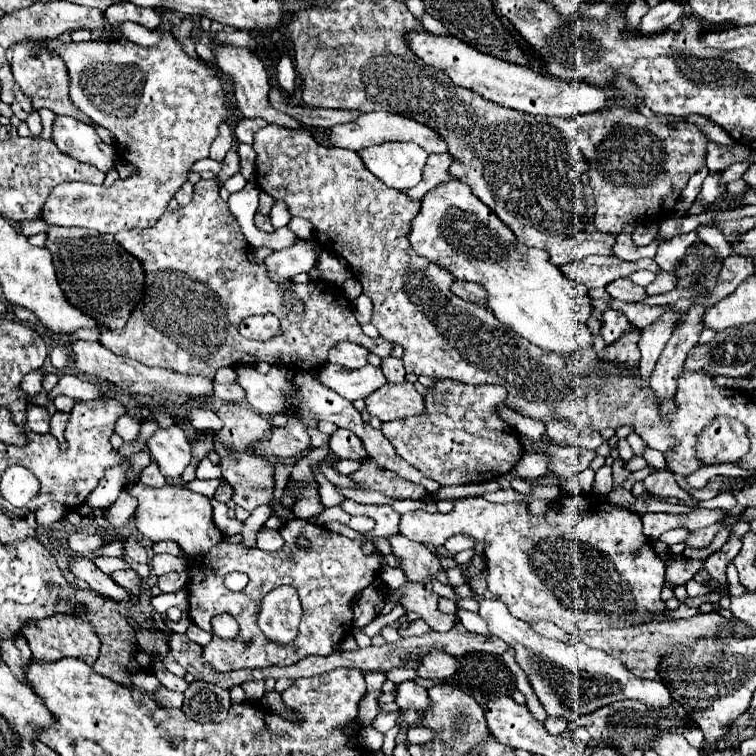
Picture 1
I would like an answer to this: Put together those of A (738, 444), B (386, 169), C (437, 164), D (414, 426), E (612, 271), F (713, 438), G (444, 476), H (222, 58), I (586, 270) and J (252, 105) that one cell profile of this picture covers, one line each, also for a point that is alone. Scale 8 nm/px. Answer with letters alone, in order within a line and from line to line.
A F
B
C
D G
E I
H J

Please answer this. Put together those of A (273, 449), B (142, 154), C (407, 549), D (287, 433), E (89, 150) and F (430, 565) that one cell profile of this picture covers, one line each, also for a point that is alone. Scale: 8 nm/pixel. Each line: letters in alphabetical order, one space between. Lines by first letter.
A D
B
C F
E

